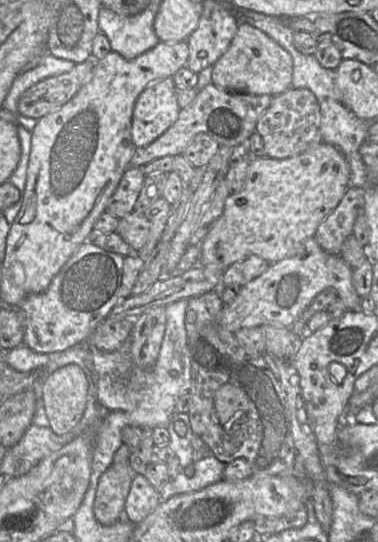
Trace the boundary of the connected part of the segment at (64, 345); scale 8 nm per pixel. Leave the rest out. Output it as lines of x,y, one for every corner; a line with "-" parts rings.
89,240
83,242
53,277
44,292
28,295
17,306
24,331
23,343
35,352
48,354
64,351
87,341
113,307
123,299
121,297
123,264
122,255
102,249

